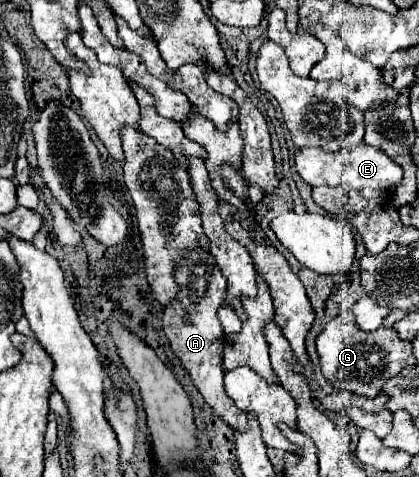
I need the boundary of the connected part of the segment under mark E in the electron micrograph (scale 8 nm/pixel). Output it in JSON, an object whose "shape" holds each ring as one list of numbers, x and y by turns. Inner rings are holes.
{"shape":[[357,145,357,147,343,147,341,151,327,153,323,149,299,149,295,155,297,173,311,185,349,185,357,191,363,191,365,199,371,197,385,197,389,199,391,193,395,193,397,185,403,179,403,169,391,161,381,149,375,149,371,145]]}

